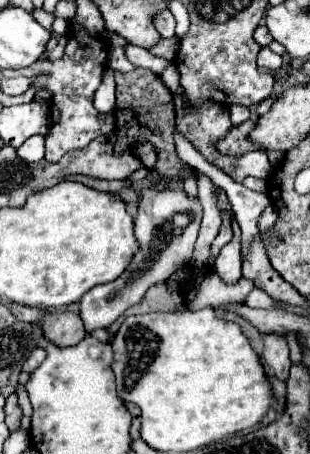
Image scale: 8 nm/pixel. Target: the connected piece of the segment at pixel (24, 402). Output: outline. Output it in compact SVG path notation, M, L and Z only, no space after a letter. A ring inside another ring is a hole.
M20 373L20 383L18 383L18 391L16 391L16 394L18 397L18 404L23 415L31 417L33 414L33 409L28 394L24 389L24 381L28 381L28 375L26 375L26 373Z

